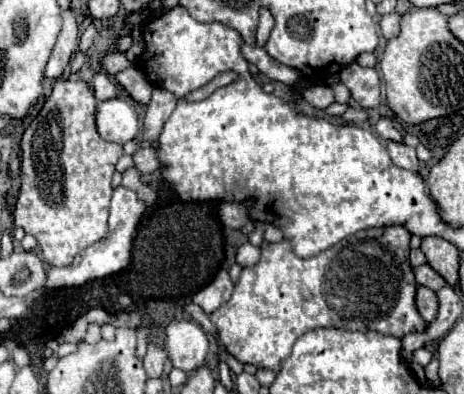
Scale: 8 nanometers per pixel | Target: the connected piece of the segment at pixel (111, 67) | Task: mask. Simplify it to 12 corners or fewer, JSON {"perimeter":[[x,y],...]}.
{"perimeter":[[109,53],[101,65],[109,75],[131,67],[125,53]]}

